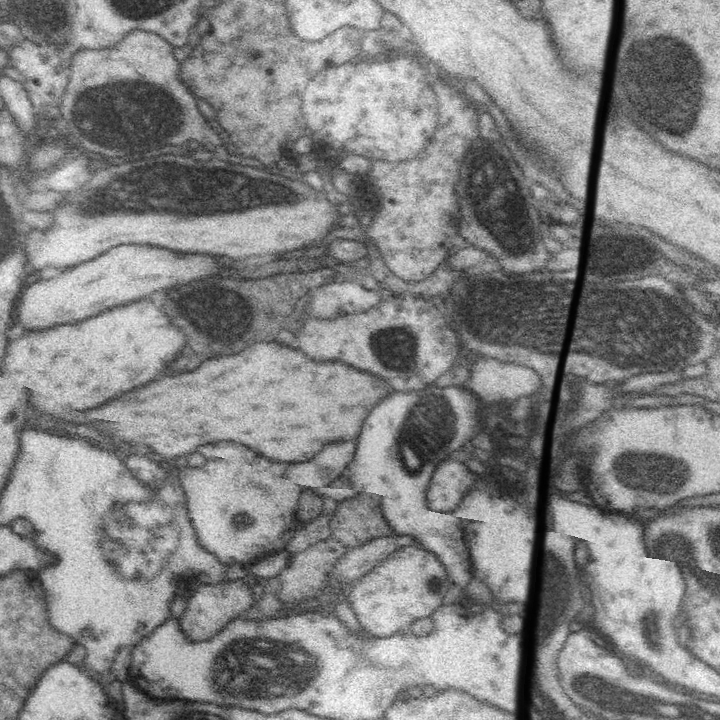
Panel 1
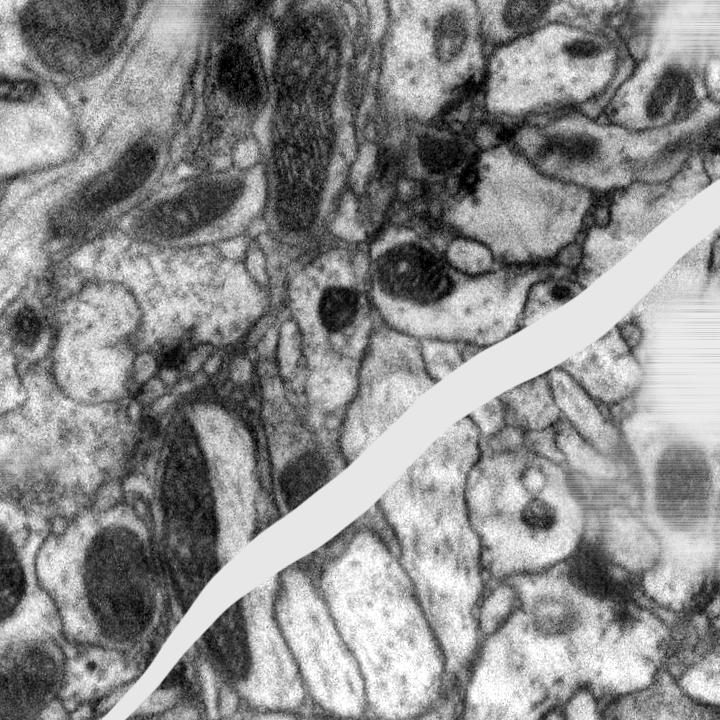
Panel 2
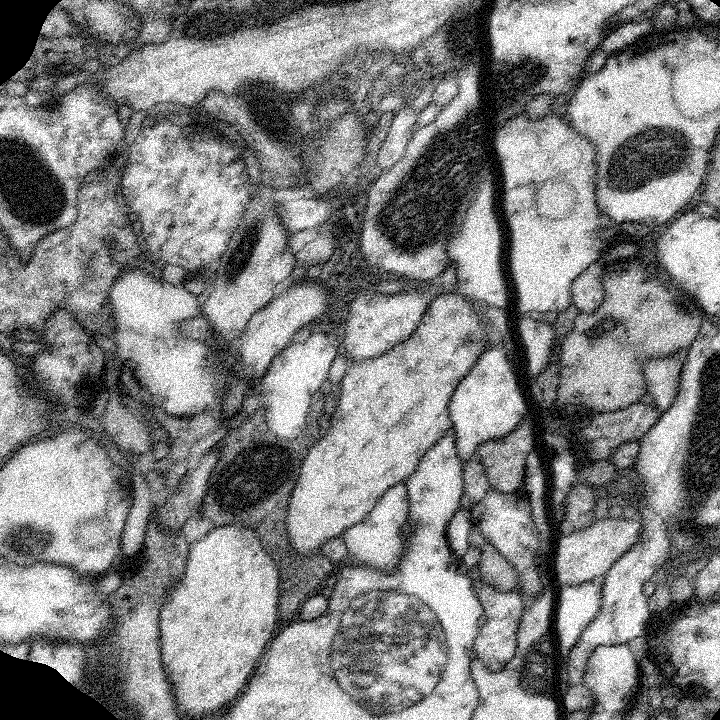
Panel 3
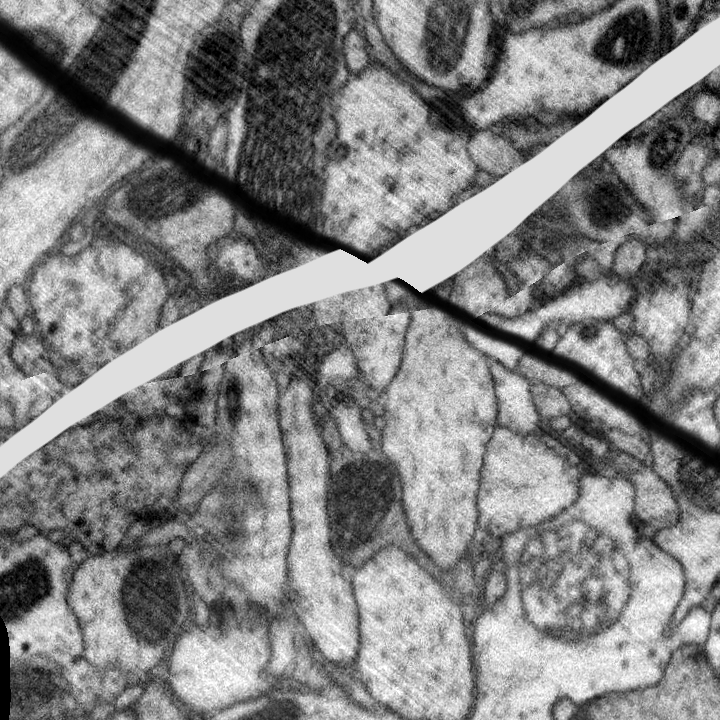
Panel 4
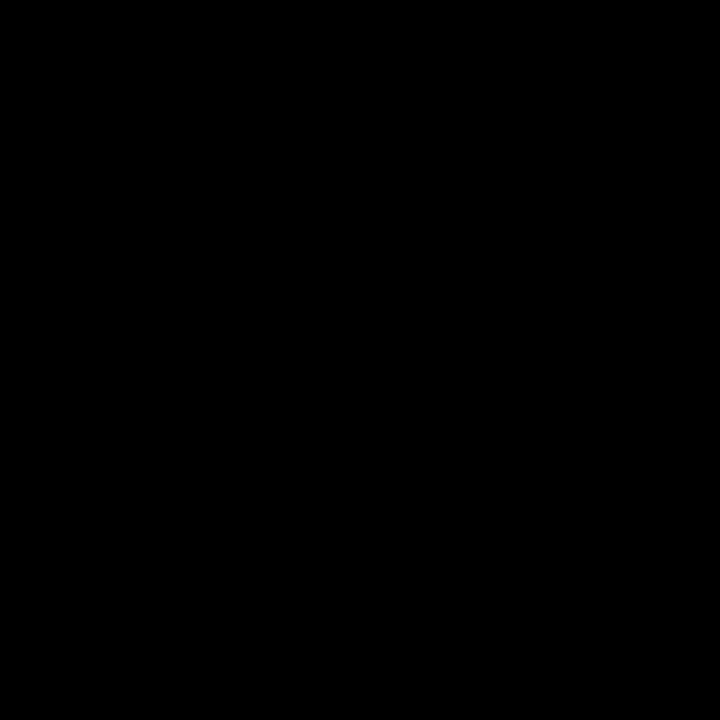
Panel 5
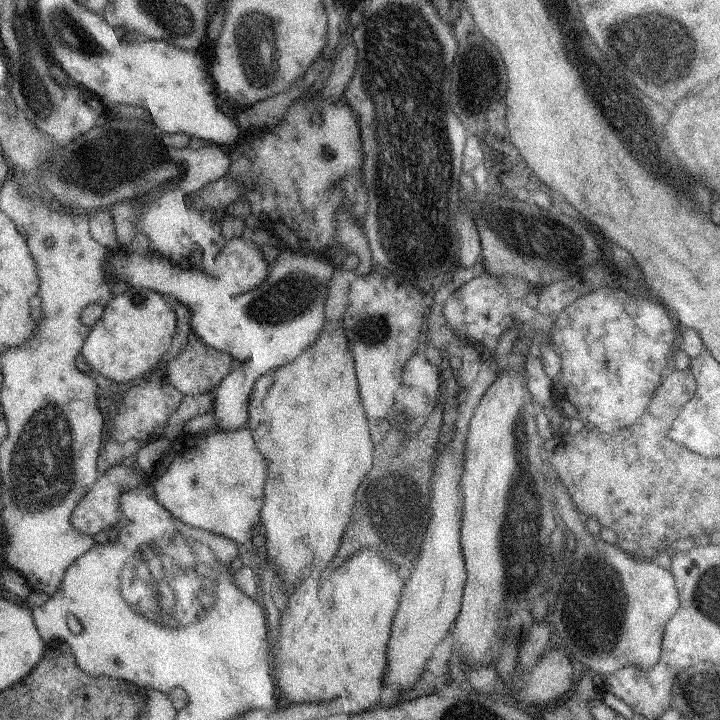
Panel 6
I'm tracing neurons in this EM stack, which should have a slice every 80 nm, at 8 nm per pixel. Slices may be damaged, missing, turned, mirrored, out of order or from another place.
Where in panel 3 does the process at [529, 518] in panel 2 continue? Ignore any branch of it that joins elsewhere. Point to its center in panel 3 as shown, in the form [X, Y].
[376, 542]

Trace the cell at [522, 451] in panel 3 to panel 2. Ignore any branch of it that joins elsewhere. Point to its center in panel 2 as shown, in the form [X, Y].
[529, 407]

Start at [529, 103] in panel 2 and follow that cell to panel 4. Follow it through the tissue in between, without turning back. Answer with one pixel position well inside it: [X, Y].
[568, 70]

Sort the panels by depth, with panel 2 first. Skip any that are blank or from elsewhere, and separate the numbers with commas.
2, 1, 6, 4, 3

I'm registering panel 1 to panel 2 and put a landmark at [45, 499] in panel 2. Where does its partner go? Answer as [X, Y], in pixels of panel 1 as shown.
[212, 48]

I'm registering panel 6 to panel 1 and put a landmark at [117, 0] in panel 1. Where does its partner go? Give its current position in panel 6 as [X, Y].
[709, 619]

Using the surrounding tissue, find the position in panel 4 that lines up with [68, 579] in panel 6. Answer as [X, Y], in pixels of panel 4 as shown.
[677, 578]

